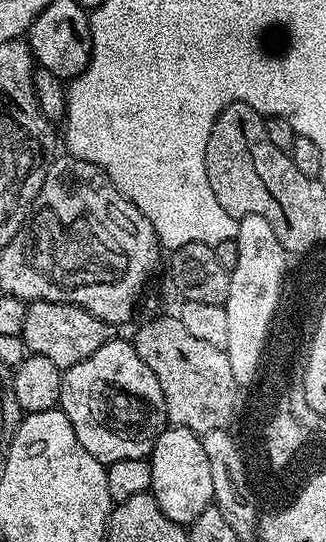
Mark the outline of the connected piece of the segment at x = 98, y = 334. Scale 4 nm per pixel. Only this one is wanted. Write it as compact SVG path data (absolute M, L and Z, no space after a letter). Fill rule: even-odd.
M39 299L28 303L26 325L22 325L20 336L31 354L46 357L54 361L54 365L67 369L78 365L78 361L86 361L86 357L91 357L97 349L102 349L102 345L109 343L114 338L114 327L73 303Z

